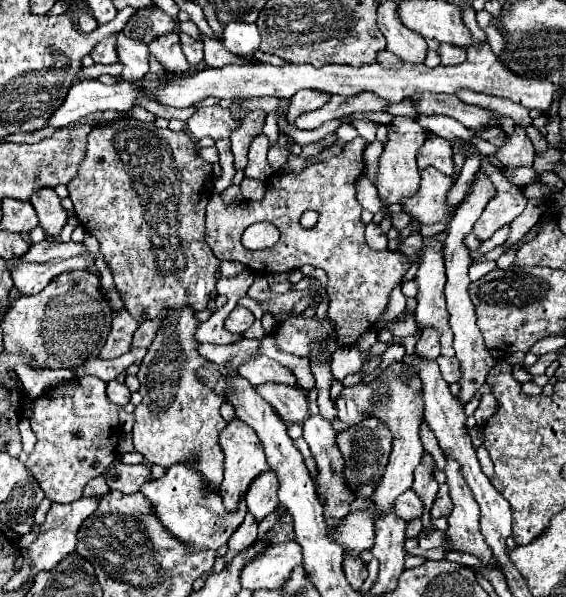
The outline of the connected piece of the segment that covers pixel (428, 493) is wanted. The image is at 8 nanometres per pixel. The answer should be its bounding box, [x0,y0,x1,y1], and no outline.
[413,453,439,529]

